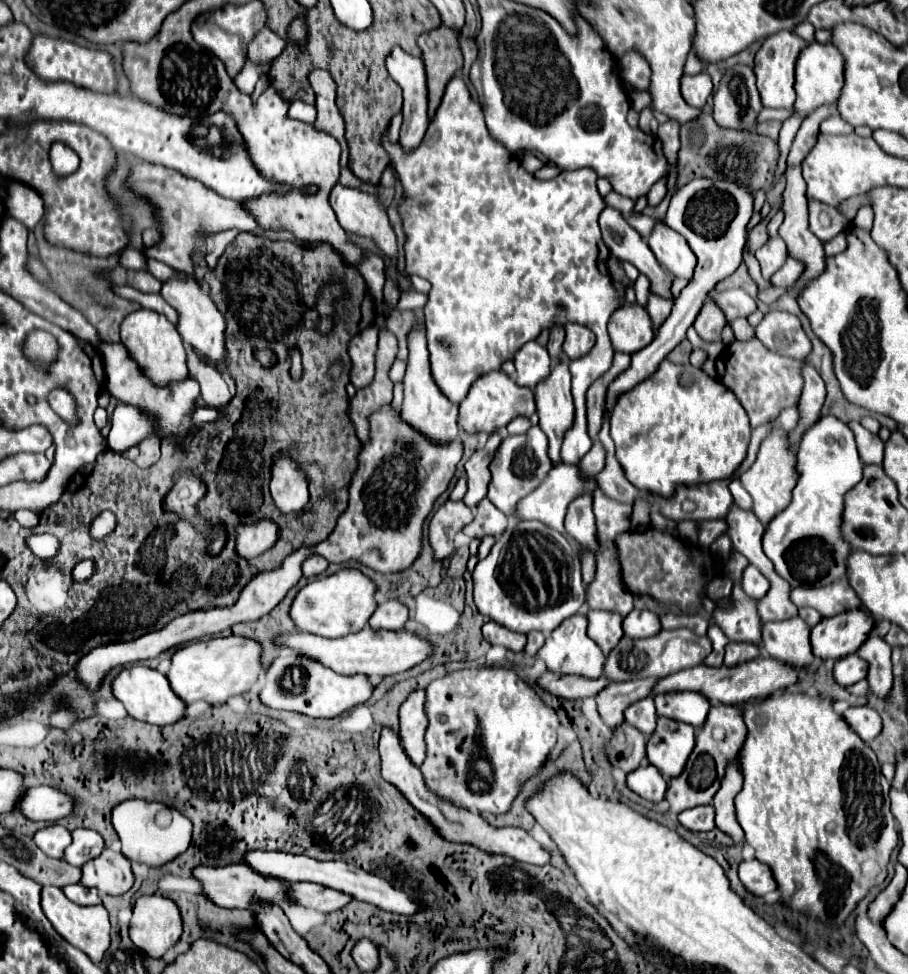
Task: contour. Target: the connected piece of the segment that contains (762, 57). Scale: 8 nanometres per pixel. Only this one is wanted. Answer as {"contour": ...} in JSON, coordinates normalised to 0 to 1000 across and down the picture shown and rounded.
{"contour":[[[857,32],[857,34],[848,36],[841,42],[841,46],[837,48],[837,52],[833,54],[833,61],[830,61],[830,75],[835,81],[833,89],[837,93],[841,110],[872,112],[874,102],[877,102],[874,89],[872,89],[874,87],[874,65],[877,65],[877,59],[885,46],[888,46],[888,42],[883,42],[872,32]]]}

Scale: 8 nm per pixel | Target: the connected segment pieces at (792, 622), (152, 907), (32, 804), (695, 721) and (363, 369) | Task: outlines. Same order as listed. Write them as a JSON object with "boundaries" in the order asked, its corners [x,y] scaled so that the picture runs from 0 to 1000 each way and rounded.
{"boundaries":[[[[881,633],[841,640],[839,664],[848,675],[863,679],[874,687],[885,685],[888,689],[894,689],[896,672],[892,666],[892,644]]],[[[174,917],[150,923],[143,946],[143,962],[150,972],[178,983],[200,960],[200,939],[196,929]]],[[[42,806],[31,810],[20,833],[35,843],[59,845],[64,841],[77,839],[84,833],[84,820],[62,808]]],[[[729,711],[720,716],[722,730],[727,736],[753,740],[762,746],[771,746],[778,740],[778,732],[782,728],[782,722],[778,716],[771,716],[771,711]]],[[[407,336],[392,344],[385,350],[385,367],[388,367],[388,385],[385,391],[392,399],[399,399],[410,393],[412,387],[412,362],[416,352],[416,338]]]]}

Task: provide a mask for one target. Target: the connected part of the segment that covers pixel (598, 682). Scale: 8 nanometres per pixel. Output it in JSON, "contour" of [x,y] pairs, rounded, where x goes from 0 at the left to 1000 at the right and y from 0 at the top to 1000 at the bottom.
{"contour":[[[601,689],[597,691],[593,701],[619,718],[645,718],[659,714],[672,699],[665,693],[659,697],[648,697],[641,693],[619,693]]]}

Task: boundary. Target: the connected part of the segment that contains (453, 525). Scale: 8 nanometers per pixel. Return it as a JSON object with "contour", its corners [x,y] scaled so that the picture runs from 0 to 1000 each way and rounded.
{"contour":[[[493,512],[474,535],[474,560],[480,568],[480,574],[493,574],[500,566],[500,549],[509,545],[522,533],[520,523],[511,514]]]}

